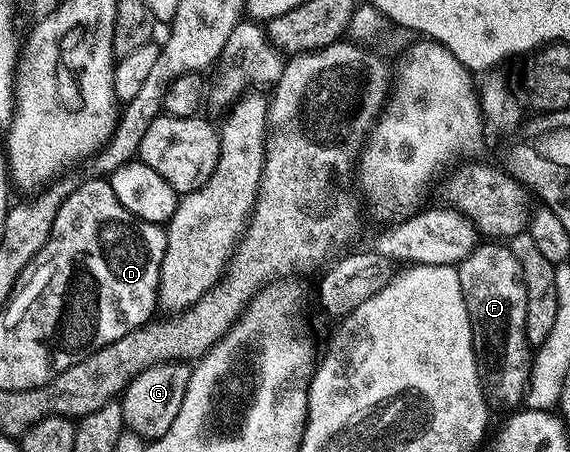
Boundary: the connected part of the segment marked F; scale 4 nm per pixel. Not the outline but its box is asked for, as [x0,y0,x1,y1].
[458,241,533,409]

